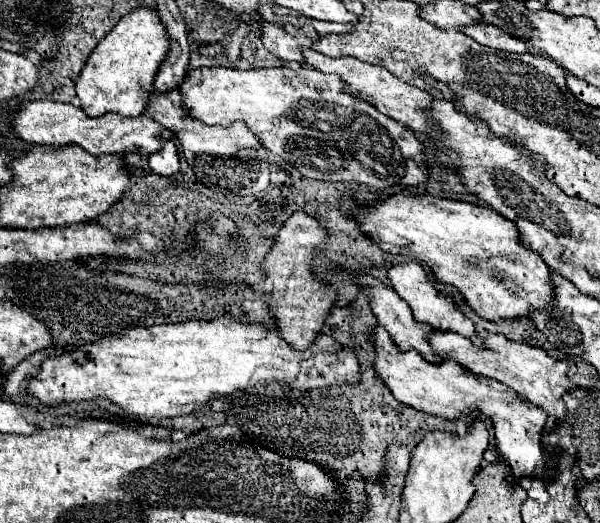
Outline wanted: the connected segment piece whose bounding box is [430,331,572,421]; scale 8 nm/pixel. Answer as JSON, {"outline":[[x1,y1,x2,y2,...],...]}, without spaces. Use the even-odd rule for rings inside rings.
{"outline":[[434,331,434,335,430,337,430,347,436,357,452,359,452,361,460,363,464,369,468,369,470,373,474,373,476,377,490,377,490,379,496,379,496,381,508,385,518,395,522,395,526,401,544,409,548,413,548,417,552,417,552,421,556,421,558,417,564,415,566,407,564,407,562,395,572,389,572,385,566,377,568,363,552,359,544,349,510,341,502,333,486,333,484,347,476,347,466,337,450,333,450,331,444,331,444,333]]}

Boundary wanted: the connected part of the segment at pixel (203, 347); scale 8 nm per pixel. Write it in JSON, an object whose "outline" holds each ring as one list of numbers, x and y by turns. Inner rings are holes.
{"outline":[[232,319,186,321,131,327,70,353,42,361,36,377,28,379,28,393,46,407,60,403,106,399,132,415,176,417,204,409,212,397,248,391,254,385,278,381,294,389,314,389,356,383,360,365,352,349,320,333,310,349,294,351,274,329,244,325]]}

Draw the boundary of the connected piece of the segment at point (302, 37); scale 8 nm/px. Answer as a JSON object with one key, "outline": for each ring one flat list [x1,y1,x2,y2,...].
{"outline":[[258,17,258,23,262,29,264,47,278,59,302,63,302,47,312,47,312,43,318,39,318,33,308,25,300,29,292,25,280,27,262,17]]}

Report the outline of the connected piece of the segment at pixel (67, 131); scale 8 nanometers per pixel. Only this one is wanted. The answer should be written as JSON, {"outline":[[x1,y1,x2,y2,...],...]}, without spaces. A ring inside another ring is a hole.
{"outline":[[36,99,36,101,22,103,16,111,10,113,10,123,14,127,16,137,20,137,22,141,30,145,50,145,54,149,60,149,66,145,80,145,90,155,102,155,102,153,150,155,150,153,156,153,166,141,174,139,176,135,146,115,124,117,118,113,106,113,102,117,92,119,82,109,70,103,58,103,52,99]]}

